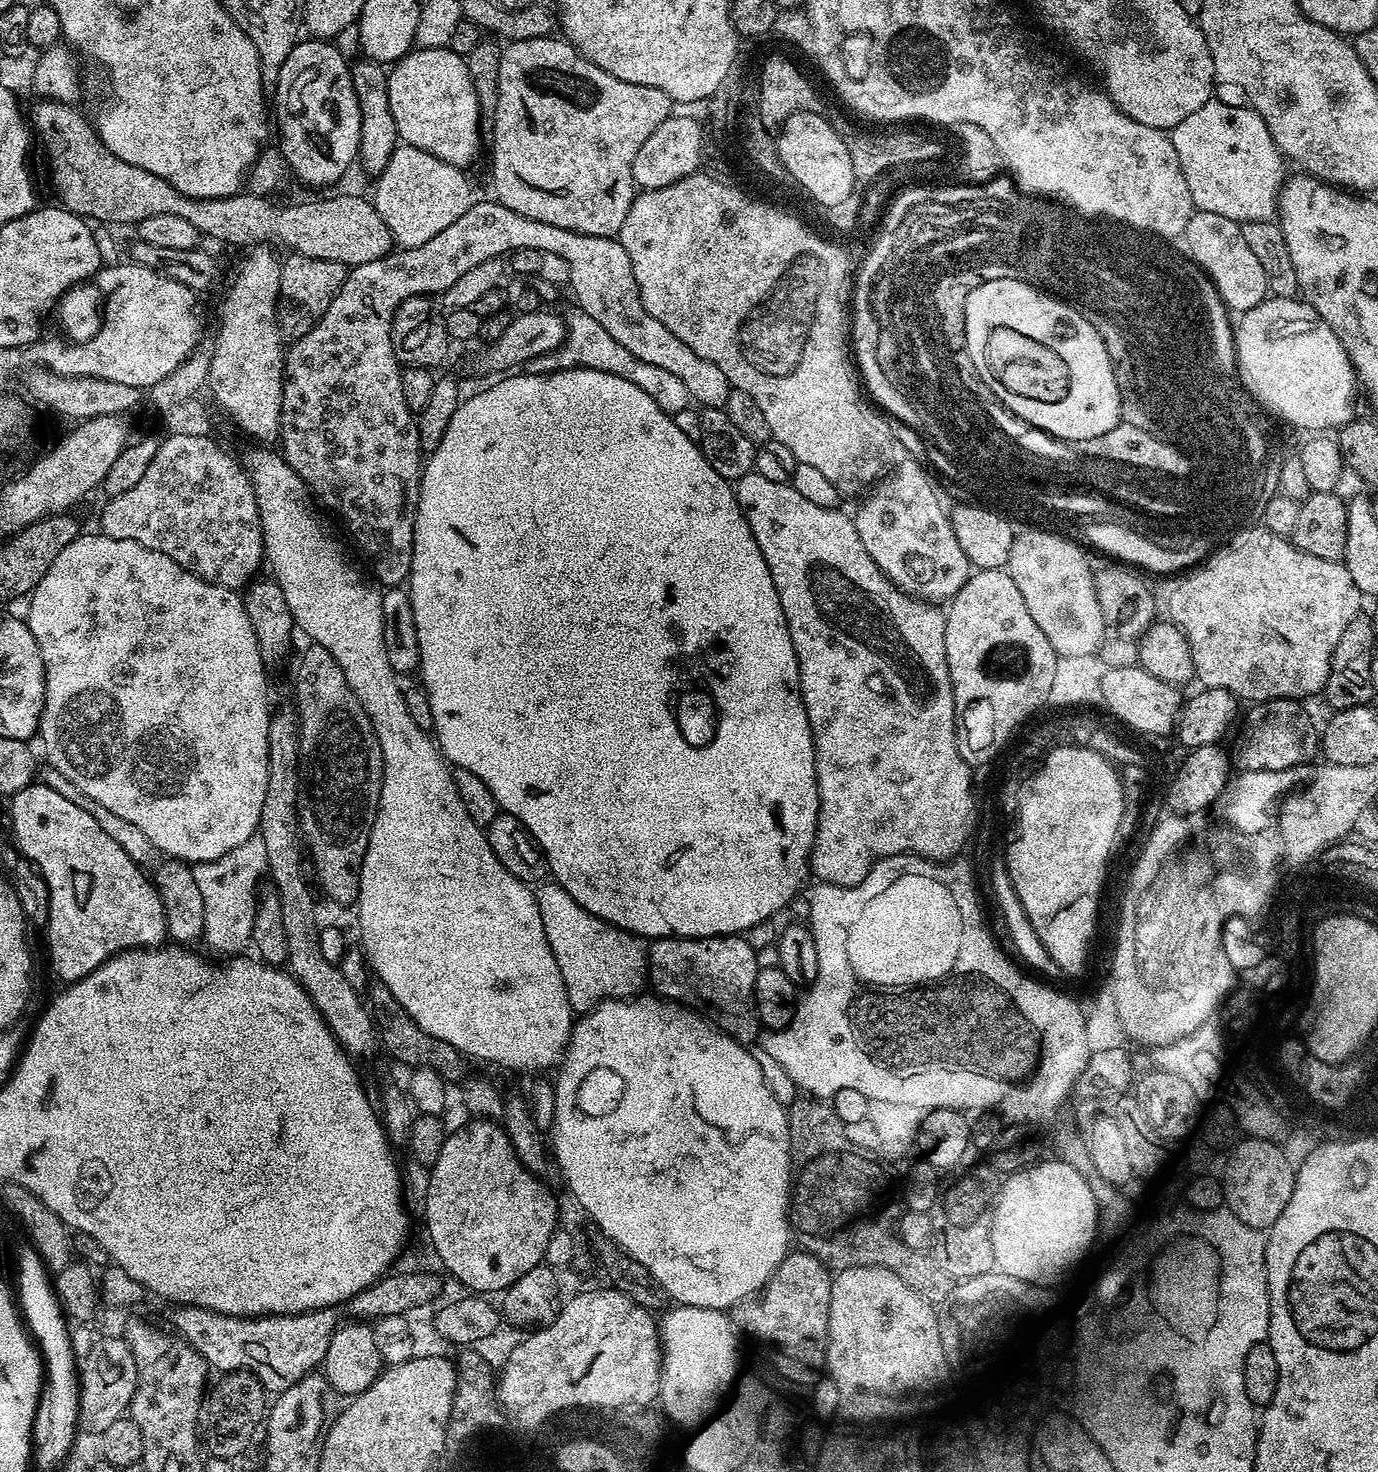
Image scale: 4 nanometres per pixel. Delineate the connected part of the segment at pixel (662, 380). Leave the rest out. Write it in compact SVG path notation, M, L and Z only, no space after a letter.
M579 306L573 307L572 313L567 313L564 342L556 351L548 353L546 363L548 363L547 367L552 370L583 366L610 374L618 374L622 378L634 382L634 386L646 390L646 394L650 394L650 398L654 398L654 402L658 402L660 409L669 414L687 408L690 404L686 385L675 374L670 374L658 366L650 366L646 359L639 360L634 354L630 354L630 350L626 350L626 346L618 346L618 342L614 342L613 336L596 319L590 318L590 314L583 312Z

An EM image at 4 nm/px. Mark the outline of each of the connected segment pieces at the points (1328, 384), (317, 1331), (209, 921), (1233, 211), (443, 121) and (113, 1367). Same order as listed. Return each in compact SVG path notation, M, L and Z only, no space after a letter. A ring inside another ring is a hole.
M1275 297L1263 300L1249 312L1239 317L1240 325L1234 328L1235 348L1241 353L1241 368L1252 391L1260 396L1260 385L1268 378L1268 394L1284 394L1284 416L1298 424L1323 425L1327 430L1336 430L1353 419L1352 407L1358 396L1356 371L1342 342L1316 315L1311 304L1299 299Z
M177 1305L172 1311L174 1312L170 1316L173 1324L171 1327L184 1337L188 1344L199 1350L213 1369L218 1368L220 1372L248 1369L255 1373L262 1382L265 1391L270 1394L279 1394L285 1391L323 1365L326 1351L329 1350L330 1338L333 1337L340 1322L338 1321L339 1309L334 1306L294 1316L263 1317L222 1315L220 1312L192 1305Z
M258 834L217 860L191 865L194 882L198 882L198 894L202 894L203 943L206 942L214 951L221 952L224 958L243 953L240 951L249 947L258 899L256 887L260 884L260 875L265 875L267 867L266 842L262 842Z
M1213 98L1190 118L1182 118L1170 135L1193 205L1199 211L1222 214L1237 222L1271 221L1277 215L1286 160L1254 109Z
M416 48L409 52L407 56L403 56L401 60L391 65L387 75L390 110L394 116L394 122L397 123L395 132L399 136L399 139L418 150L426 150L426 154L434 154L438 158L442 158L444 162L455 168L471 169L471 164L480 156L480 132L482 132L482 125L480 122L478 95L475 94L474 83L471 81L470 70L467 69L465 57L454 54L449 48Z
M104 1336L78 1364L78 1391L80 1405L76 1419L77 1432L104 1433L111 1424L129 1411L132 1395L138 1381L136 1363L127 1339L120 1336Z

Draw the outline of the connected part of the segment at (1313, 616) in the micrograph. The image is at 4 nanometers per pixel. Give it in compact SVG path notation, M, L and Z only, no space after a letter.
M1264 528L1255 534L1251 529L1242 529L1231 541L1221 545L1216 551L1203 561L1201 568L1196 568L1185 580L1180 580L1172 588L1168 596L1168 612L1173 624L1177 624L1182 634L1188 640L1190 654L1194 658L1195 679L1205 688L1217 688L1234 694L1241 701L1259 702L1261 700L1287 700L1289 698L1304 698L1323 693L1324 684L1330 674L1330 662L1334 654L1334 646L1338 646L1338 638L1342 638L1342 630L1354 622L1354 618L1361 615L1360 600L1362 593L1358 586L1354 586L1354 578L1345 570L1339 560L1314 558L1314 554L1306 554L1292 544L1291 539L1274 534L1270 529Z

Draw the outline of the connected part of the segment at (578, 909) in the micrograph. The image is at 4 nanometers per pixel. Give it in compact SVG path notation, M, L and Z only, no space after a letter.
M544 882L535 889L538 910L542 914L542 926L546 930L546 938L554 950L554 958L558 962L558 970L562 970L562 982L566 982L566 994L572 1003L573 1013L583 1014L589 1008L595 1008L602 1000L616 998L621 995L623 988L645 987L648 975L648 949L643 939L633 933L615 928L590 915L566 890L555 882Z

